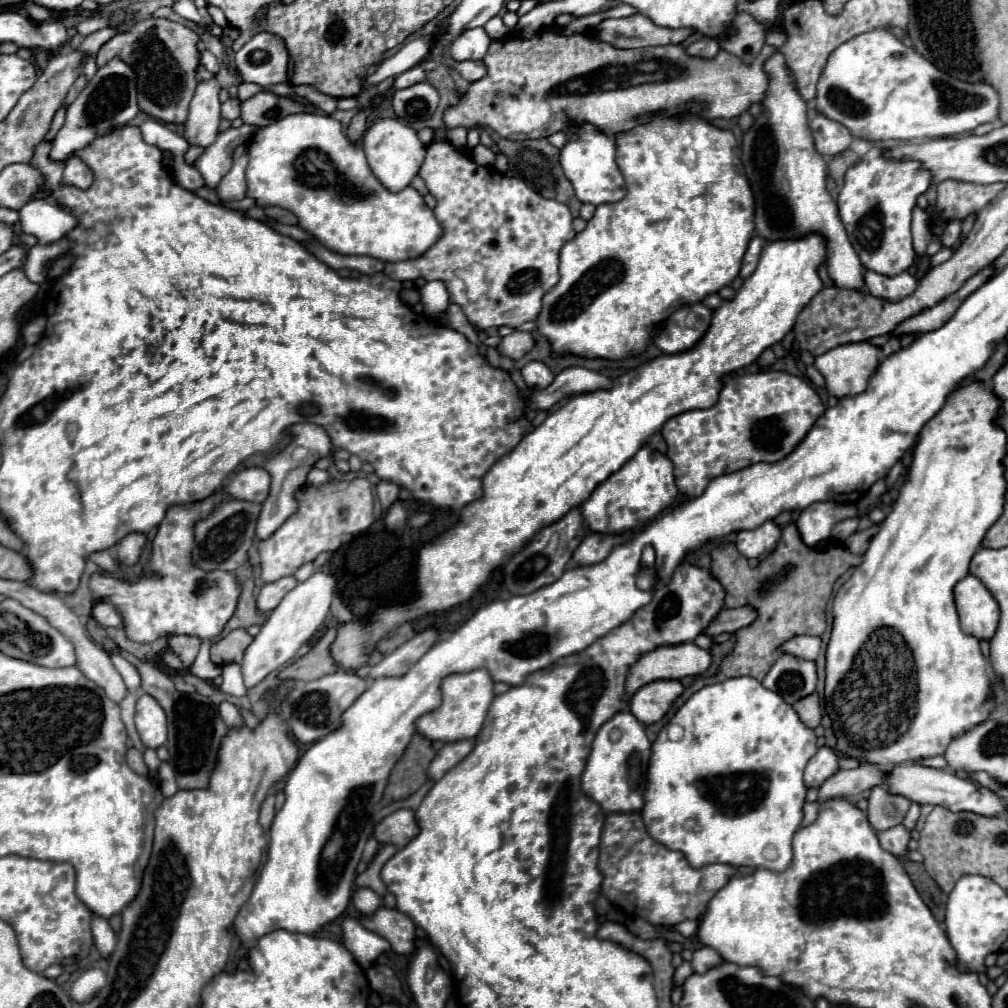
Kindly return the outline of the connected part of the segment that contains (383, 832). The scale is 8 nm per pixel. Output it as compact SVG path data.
M399 809L385 817L377 827L375 827L375 839L381 845L395 845L395 847L405 847L419 835L419 825L415 819L415 811L411 809Z

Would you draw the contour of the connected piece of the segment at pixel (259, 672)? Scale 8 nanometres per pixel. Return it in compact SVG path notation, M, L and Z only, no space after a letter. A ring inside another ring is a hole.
M317 571L307 581L297 583L297 587L283 597L283 601L271 611L269 619L263 623L259 635L245 649L245 655L241 661L241 673L243 673L243 681L247 689L255 687L269 673L283 667L299 651L299 647L311 639L311 635L323 625L329 613L333 593L335 593L335 579L327 573Z

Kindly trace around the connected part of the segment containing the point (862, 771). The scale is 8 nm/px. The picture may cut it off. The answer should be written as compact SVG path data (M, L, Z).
M861 765L851 771L839 771L831 775L819 789L819 799L833 797L851 797L863 791L869 791L877 785L885 785L889 777L889 769L881 769L877 765Z

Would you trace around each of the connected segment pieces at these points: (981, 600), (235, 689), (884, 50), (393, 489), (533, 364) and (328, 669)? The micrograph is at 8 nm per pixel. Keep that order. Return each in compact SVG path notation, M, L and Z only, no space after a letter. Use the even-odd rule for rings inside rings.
M967 575L955 585L955 603L963 633L985 641L995 635L999 625L999 605L977 577Z
M233 665L229 667L223 667L223 685L221 685L223 691L229 691L233 695L245 695L245 687L243 683L239 681L239 669L233 669Z
M875 29L845 41L831 53L817 83L815 109L851 129L855 137L873 143L921 141L961 135L973 131L983 123L999 121L999 93L989 83L965 83L949 77L947 73L931 65L931 61L927 61L913 47L899 41L891 31Z
M379 481L379 485L377 485L377 499L379 499L379 503L381 503L381 509L383 509L383 513L397 501L397 493L399 493L399 487L397 485L393 485L393 483L387 483L387 481Z
M529 361L523 369L521 375L525 379L525 383L533 389L545 389L551 381L553 381L553 373L547 369L545 363L541 361Z
M329 627L327 633L317 641L317 645L297 663L287 667L287 671L281 673L281 677L293 677L299 681L313 681L315 677L323 677L327 673L335 673L341 669L341 665L335 661L331 647L337 639L337 627Z

